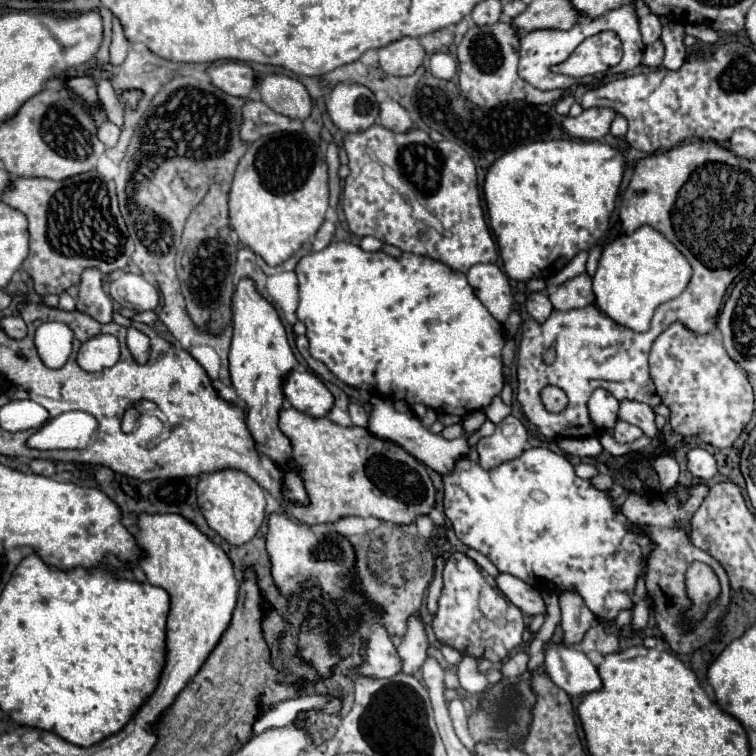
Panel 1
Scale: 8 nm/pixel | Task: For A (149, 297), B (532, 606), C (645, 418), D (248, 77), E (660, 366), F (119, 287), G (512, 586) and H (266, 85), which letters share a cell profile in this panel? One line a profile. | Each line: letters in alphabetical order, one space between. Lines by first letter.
A F
B G
C
D
E
H

